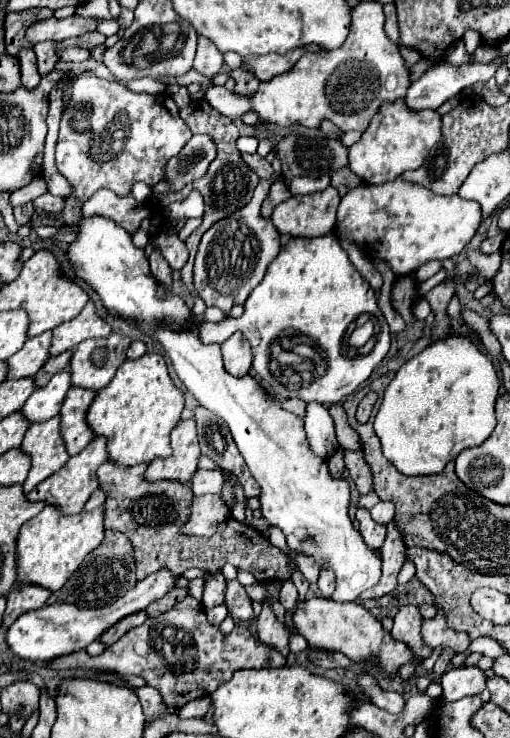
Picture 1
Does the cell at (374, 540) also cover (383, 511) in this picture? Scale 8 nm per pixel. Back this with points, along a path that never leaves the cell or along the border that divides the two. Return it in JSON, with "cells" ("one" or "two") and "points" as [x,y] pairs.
{"cells":"two","points":[[370,510],[371,517],[373,518],[373,520],[379,522],[380,524],[385,524],[386,526]]}

